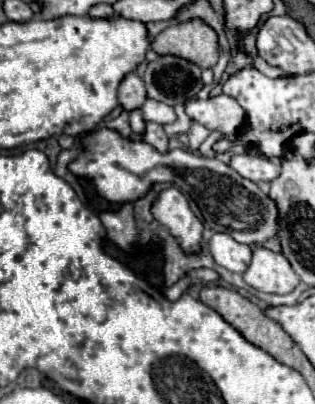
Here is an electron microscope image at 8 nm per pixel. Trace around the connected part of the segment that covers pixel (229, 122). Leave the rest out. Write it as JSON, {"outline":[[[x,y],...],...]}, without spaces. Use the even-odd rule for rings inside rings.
{"outline":[[[226,94],[208,98],[208,100],[192,98],[186,102],[186,114],[202,126],[206,126],[210,130],[222,130],[226,134],[236,134],[238,128],[242,128],[242,124],[246,124],[246,112],[242,112],[240,104],[236,110],[236,100]]]}

